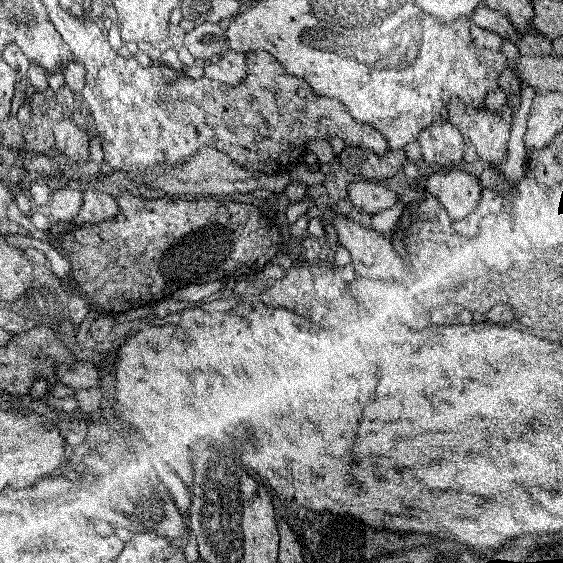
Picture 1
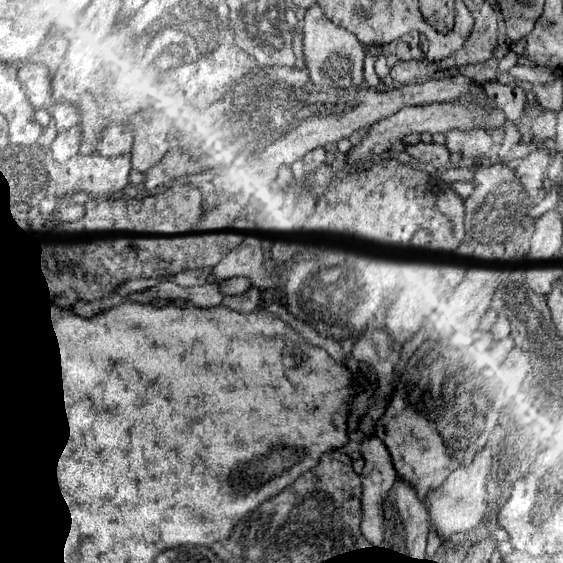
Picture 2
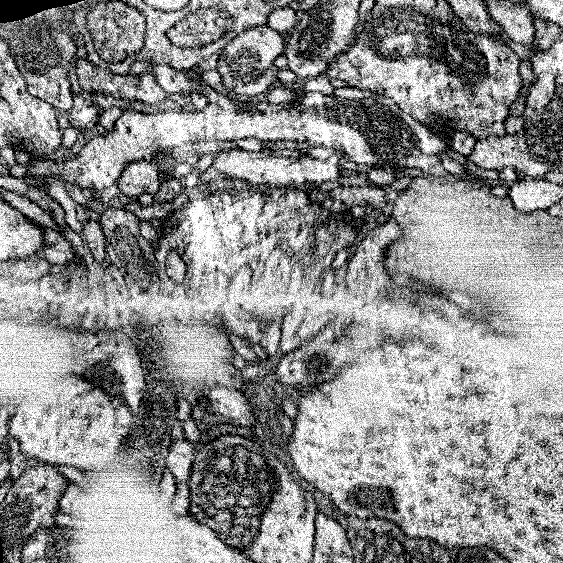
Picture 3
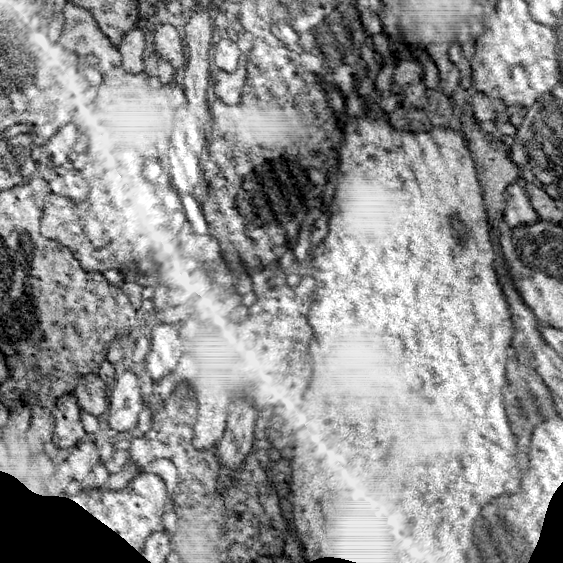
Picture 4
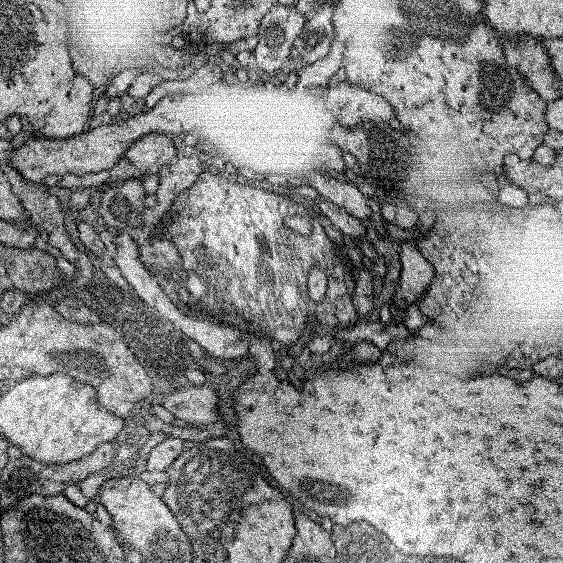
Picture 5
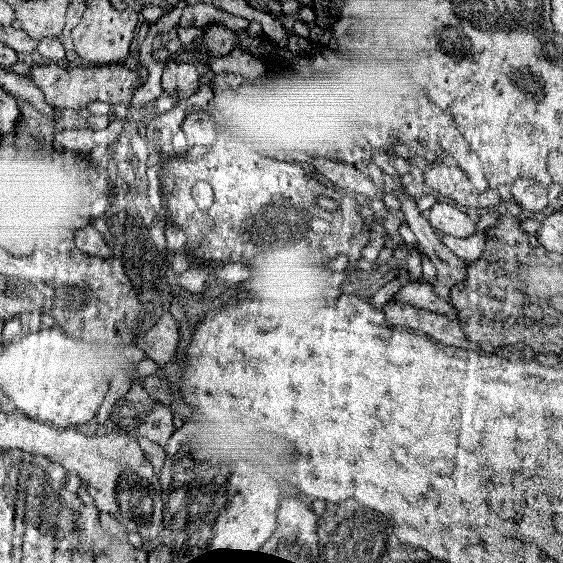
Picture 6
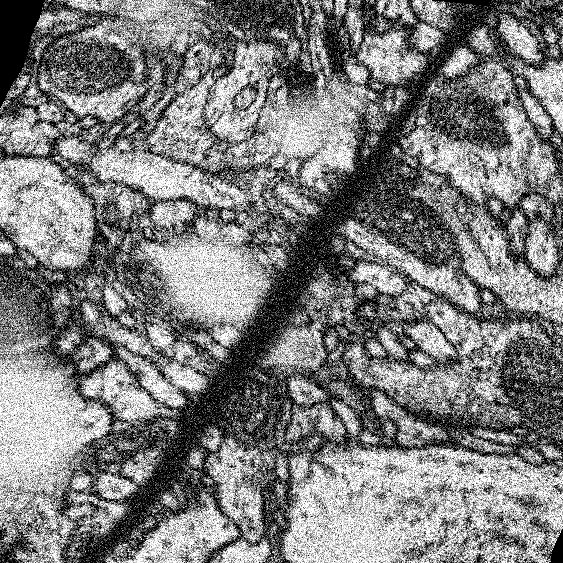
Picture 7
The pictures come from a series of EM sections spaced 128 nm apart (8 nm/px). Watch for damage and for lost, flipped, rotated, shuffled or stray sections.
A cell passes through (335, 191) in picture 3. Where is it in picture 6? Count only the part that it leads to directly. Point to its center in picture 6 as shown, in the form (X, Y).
(346, 177)

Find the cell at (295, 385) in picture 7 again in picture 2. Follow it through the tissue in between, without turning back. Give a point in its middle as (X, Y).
(245, 259)

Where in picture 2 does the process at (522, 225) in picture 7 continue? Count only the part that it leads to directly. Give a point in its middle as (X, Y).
(114, 141)

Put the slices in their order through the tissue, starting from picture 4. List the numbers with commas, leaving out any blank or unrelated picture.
4, 1, 6, 5, 3, 2, 7

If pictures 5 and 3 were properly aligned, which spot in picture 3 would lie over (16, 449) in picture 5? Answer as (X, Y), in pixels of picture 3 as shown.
(17, 471)

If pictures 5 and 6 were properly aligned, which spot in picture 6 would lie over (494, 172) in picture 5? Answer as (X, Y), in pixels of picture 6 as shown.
(531, 173)

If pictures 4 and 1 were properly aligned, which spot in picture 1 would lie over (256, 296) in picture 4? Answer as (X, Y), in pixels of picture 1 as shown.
(293, 260)

